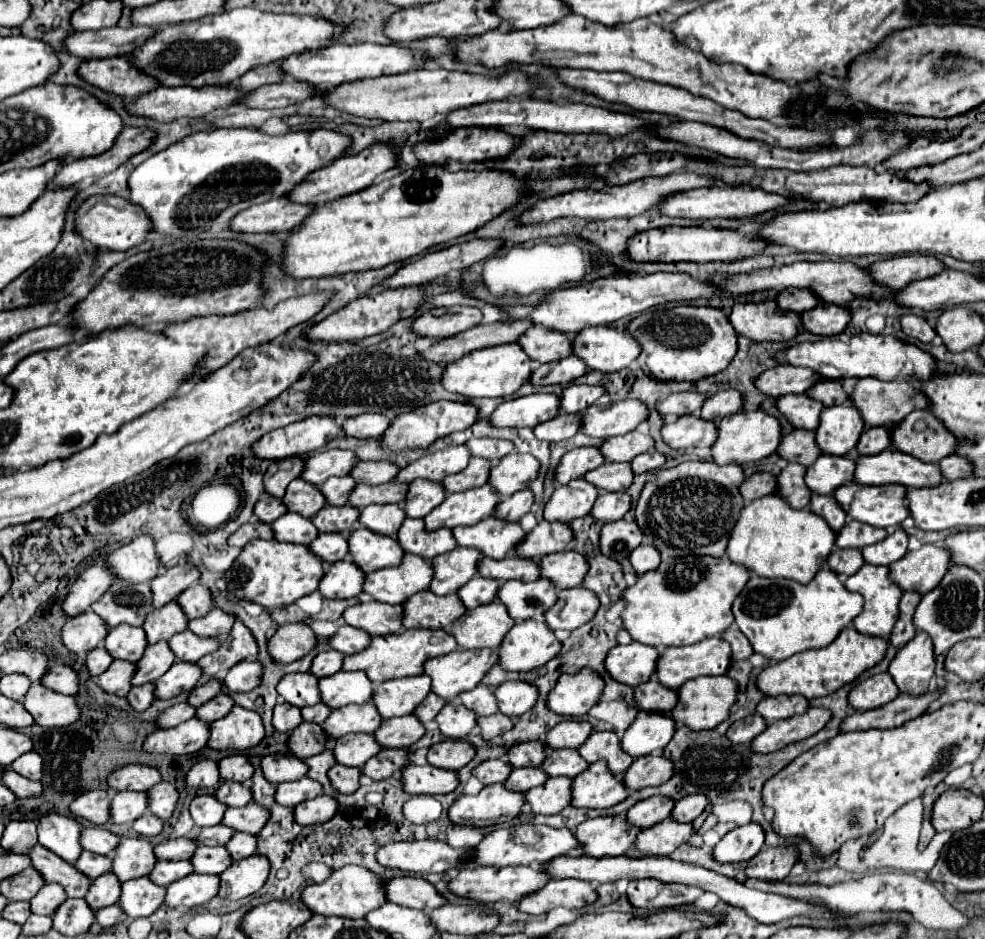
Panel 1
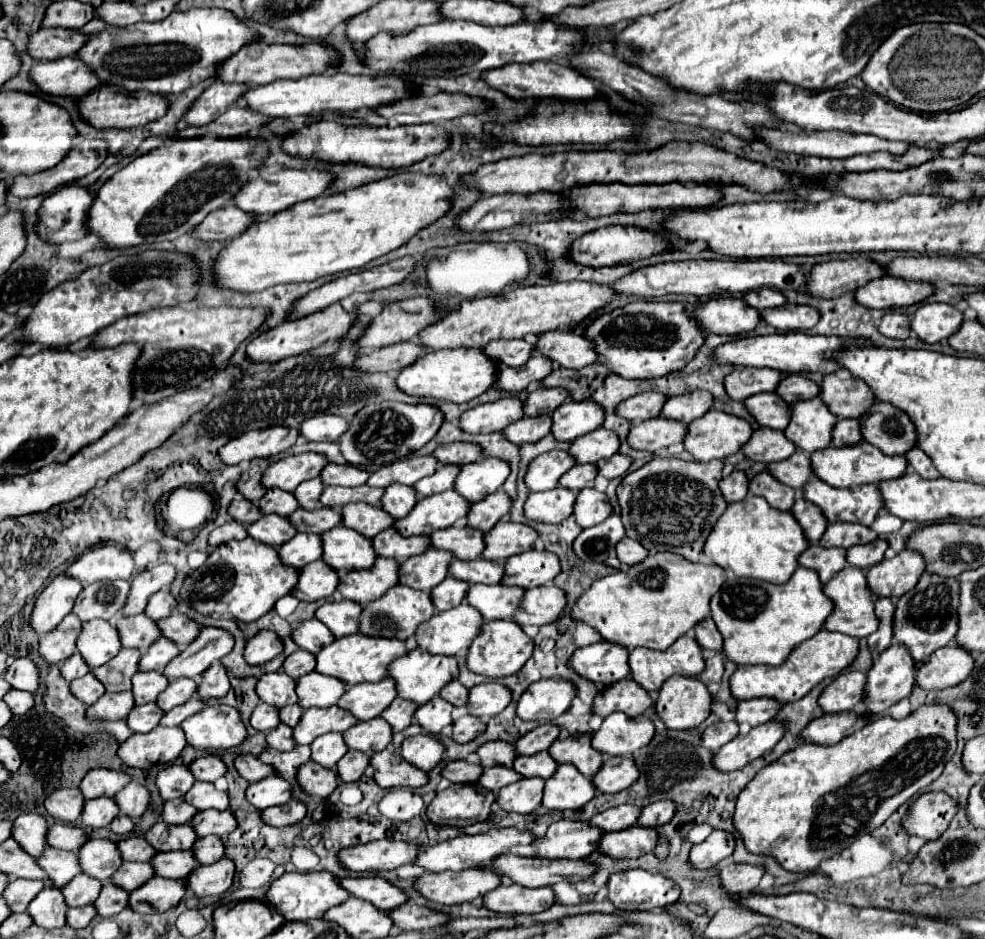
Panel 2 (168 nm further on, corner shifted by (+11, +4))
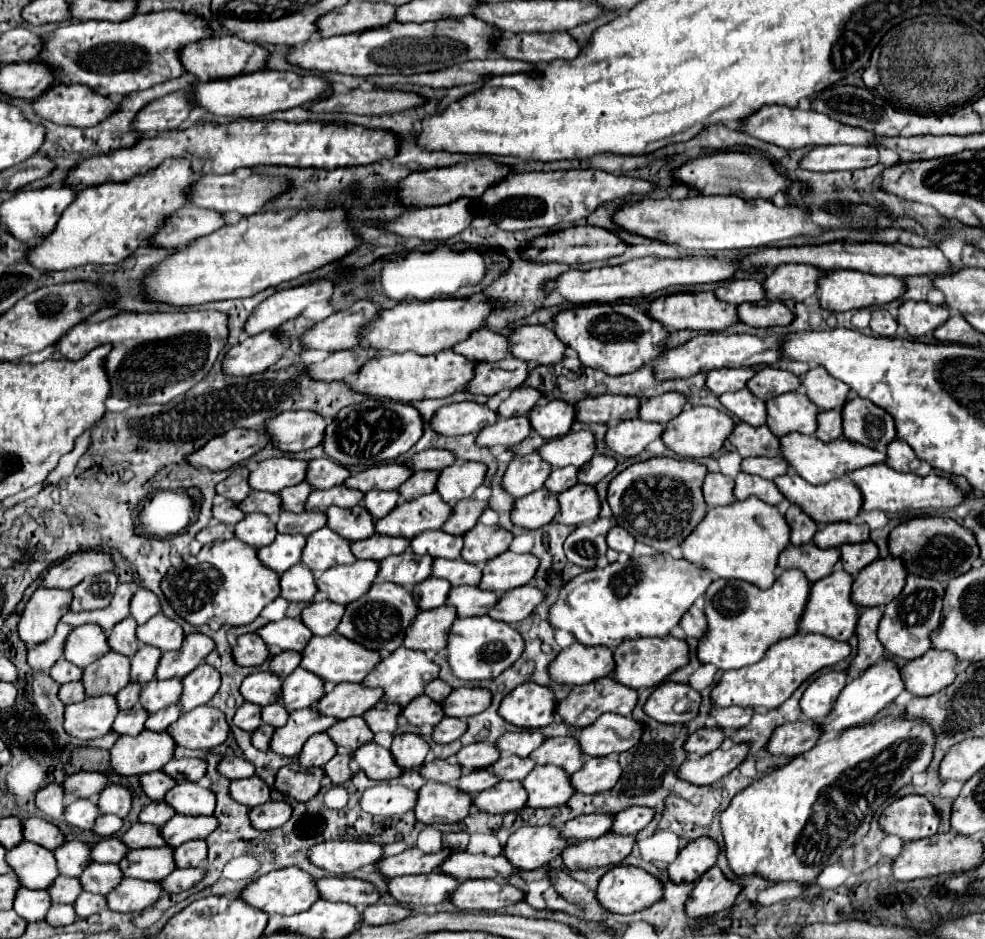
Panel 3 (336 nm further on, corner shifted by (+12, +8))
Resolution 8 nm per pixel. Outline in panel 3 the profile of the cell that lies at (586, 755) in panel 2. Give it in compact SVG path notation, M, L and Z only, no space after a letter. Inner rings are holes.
M550 737L530 757L536 765L558 765L570 775L584 765L584 755L580 753L576 737Z

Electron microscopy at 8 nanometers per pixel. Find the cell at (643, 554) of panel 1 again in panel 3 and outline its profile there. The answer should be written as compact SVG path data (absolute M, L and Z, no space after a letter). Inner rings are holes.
M620 527L610 529L610 533L608 533L608 547L610 549L614 549L618 553L626 553L628 557L632 557L634 545L636 545L636 539L626 529L620 529Z

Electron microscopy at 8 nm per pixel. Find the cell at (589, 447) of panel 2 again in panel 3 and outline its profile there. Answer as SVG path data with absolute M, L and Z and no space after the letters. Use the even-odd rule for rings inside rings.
M574 431L564 437L556 437L538 451L544 461L556 467L580 467L586 465L596 455L596 439L592 431Z

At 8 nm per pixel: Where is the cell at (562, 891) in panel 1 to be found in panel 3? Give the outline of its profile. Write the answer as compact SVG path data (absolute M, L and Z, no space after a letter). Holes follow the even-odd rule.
M472 879L464 881L450 899L460 911L498 911L526 901L526 893L504 879Z

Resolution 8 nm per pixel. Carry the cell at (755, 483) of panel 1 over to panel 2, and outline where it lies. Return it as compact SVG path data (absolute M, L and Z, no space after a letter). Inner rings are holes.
M739 469L733 471L729 477L723 477L723 479L719 481L719 489L721 489L723 499L725 499L727 503L743 501L745 495L747 495L747 491L749 491L747 485L749 485L749 481L747 481L745 473L739 471Z

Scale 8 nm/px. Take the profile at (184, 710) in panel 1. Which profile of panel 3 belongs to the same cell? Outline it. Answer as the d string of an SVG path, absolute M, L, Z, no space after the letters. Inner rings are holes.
M136 705L132 709L120 711L112 729L120 735L138 735L144 729L146 719L148 719L148 711L140 709L140 705Z

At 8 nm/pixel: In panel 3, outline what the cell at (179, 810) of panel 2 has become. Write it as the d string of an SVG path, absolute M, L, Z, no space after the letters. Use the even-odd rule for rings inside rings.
M152 801L152 803L150 803L148 807L144 807L144 811L140 813L140 821L162 827L162 825L168 823L174 815L176 815L176 811L174 811L170 805L164 805L164 801Z

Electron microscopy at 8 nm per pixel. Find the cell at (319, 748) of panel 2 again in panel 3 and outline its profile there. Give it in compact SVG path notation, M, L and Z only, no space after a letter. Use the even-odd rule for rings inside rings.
M316 733L300 751L298 763L302 767L324 767L336 755L336 743L328 737L328 733Z

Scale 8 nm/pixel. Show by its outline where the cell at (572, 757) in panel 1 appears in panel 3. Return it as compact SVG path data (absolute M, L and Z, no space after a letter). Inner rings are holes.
M504 753L504 755L490 767L490 771L492 771L494 775L498 775L500 779L506 779L506 781L514 781L514 779L524 781L524 777L526 777L534 767L536 767L536 763L534 763L530 757L522 759L522 757L512 757L510 753Z

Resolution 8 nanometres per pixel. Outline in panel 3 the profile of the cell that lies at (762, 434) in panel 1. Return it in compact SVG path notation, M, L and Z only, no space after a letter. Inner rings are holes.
M690 407L684 409L676 419L668 421L662 439L674 453L682 457L700 459L720 451L724 447L724 441L728 439L728 433L732 433L732 429L734 429L734 419L728 413L718 411L714 407Z

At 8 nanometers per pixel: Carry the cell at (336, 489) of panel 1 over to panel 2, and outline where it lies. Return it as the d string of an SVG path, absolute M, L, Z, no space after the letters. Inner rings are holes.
M311 479L311 481L305 481L301 483L293 495L297 497L297 503L301 509L307 509L307 511L313 511L313 509L319 509L319 495L323 491L323 485L321 485L321 479Z

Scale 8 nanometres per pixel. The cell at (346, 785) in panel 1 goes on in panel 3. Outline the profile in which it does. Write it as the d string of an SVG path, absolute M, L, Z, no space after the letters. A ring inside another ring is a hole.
M294 761L278 771L274 787L282 793L288 793L292 799L310 801L314 795L318 795L322 787L322 779L324 779L324 771L320 767L304 769Z

